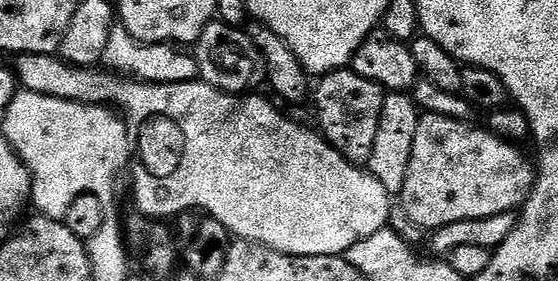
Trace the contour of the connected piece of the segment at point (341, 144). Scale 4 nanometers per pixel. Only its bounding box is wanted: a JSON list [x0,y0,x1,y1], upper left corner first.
[312,67,387,167]

